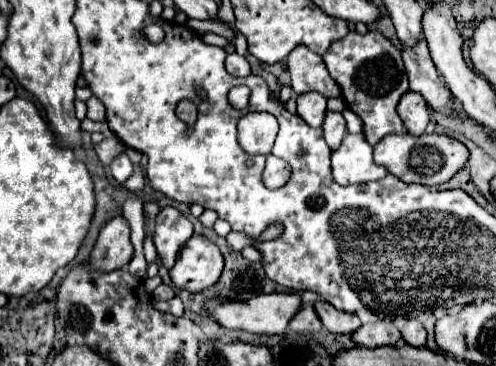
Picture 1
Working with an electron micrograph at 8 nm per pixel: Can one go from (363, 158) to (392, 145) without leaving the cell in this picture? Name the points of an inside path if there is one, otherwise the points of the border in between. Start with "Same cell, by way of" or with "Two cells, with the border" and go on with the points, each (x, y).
Two cells, with the border (374, 147), (374, 161), (378, 165), (384, 166), (388, 170), (388, 174)

